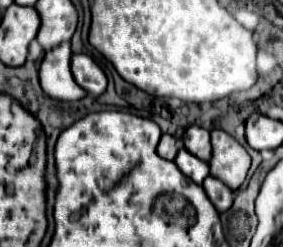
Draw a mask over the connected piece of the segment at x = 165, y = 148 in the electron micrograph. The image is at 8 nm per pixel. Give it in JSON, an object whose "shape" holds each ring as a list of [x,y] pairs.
{"shape":[[[162,135],[160,143],[158,143],[158,155],[168,159],[168,161],[174,161],[176,153],[178,153],[178,141],[172,137],[172,135]]]}

